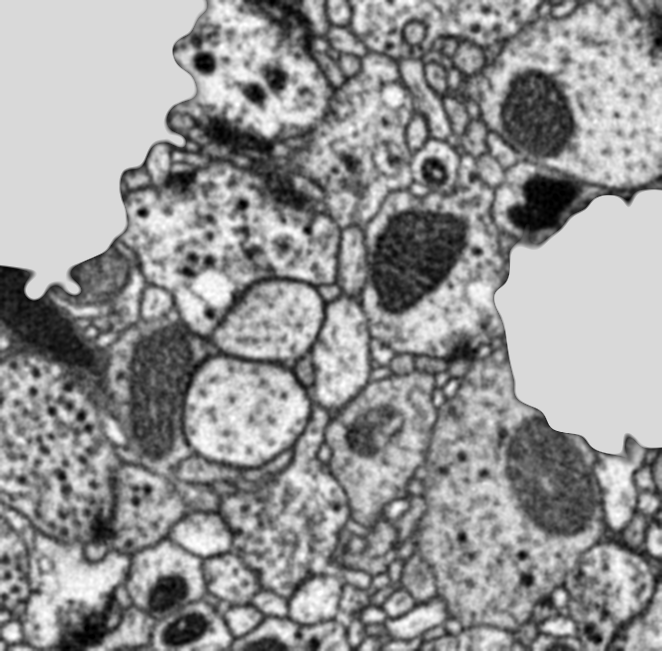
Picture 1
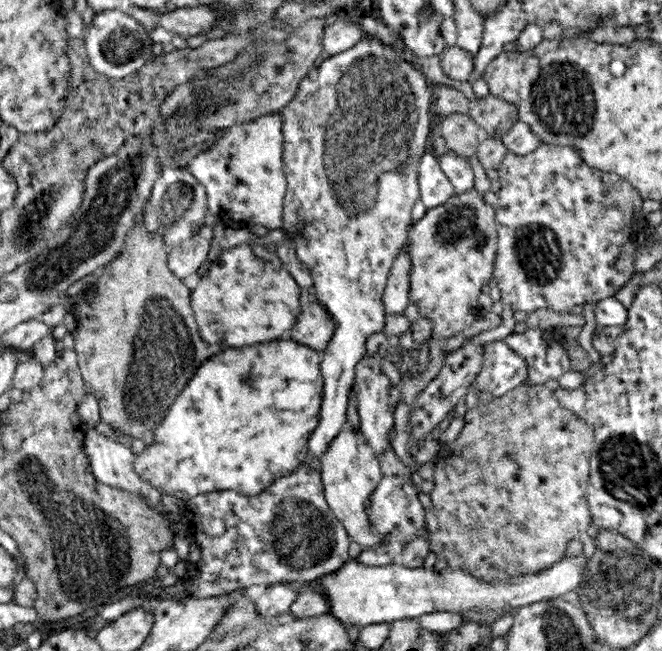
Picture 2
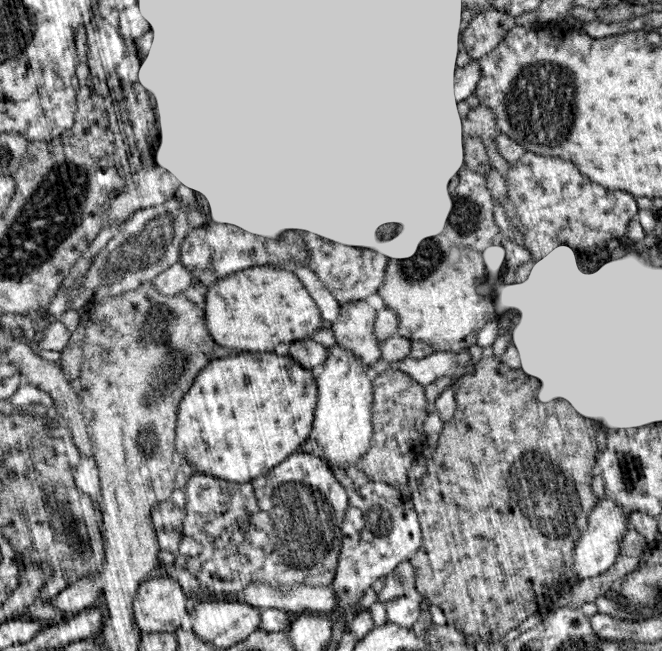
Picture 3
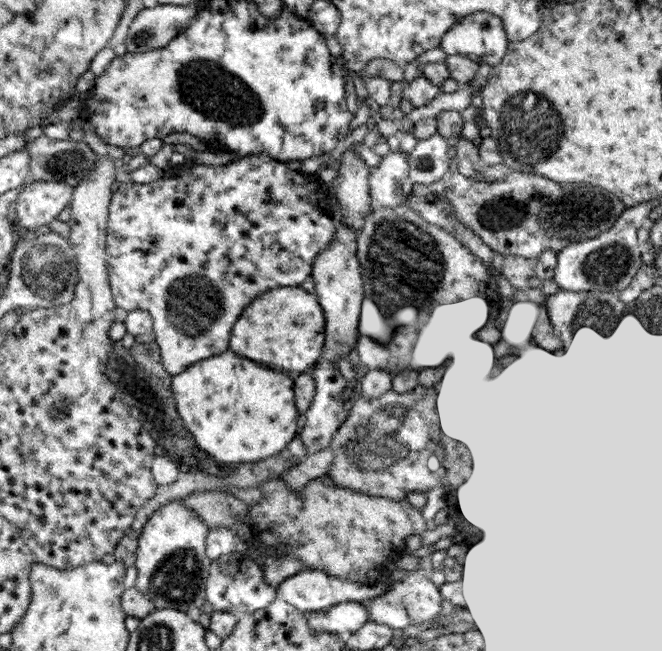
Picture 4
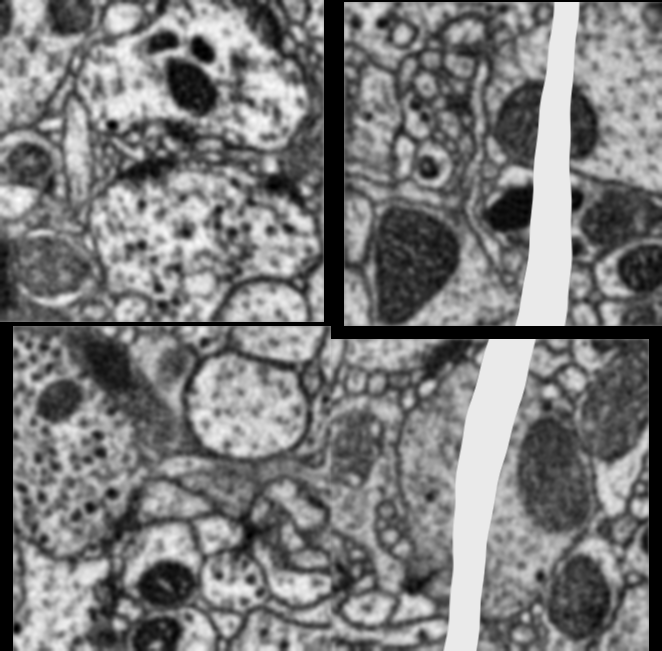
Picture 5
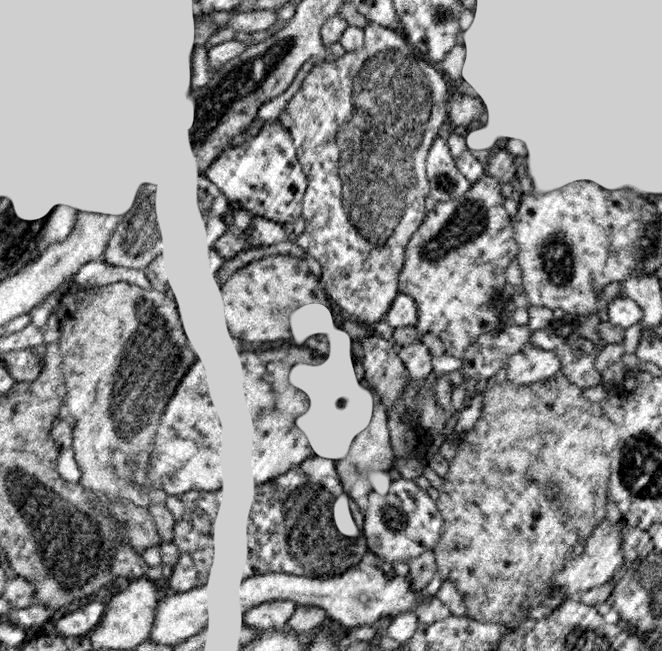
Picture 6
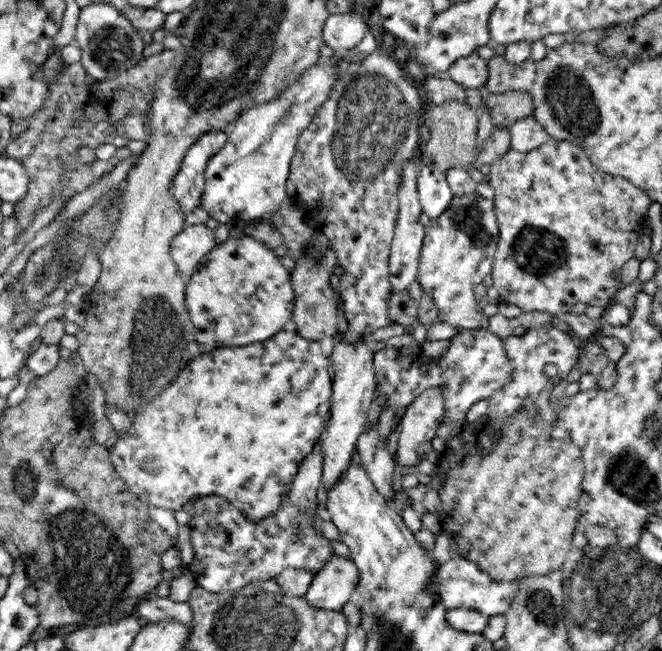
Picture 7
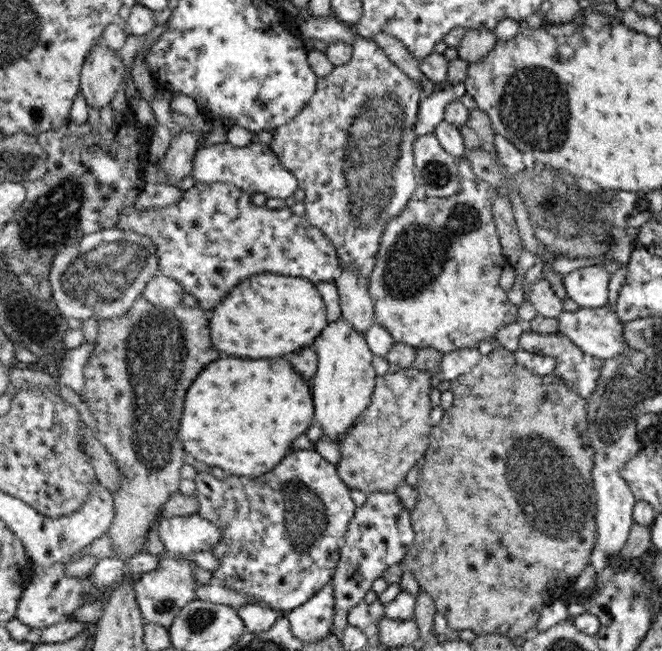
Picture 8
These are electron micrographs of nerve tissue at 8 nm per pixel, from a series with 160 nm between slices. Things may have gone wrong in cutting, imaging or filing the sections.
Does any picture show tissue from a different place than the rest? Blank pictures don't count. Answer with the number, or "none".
none

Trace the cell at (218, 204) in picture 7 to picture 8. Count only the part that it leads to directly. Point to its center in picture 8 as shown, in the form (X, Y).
(256, 169)

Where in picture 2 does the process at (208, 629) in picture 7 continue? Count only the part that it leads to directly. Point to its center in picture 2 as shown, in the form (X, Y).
(242, 628)

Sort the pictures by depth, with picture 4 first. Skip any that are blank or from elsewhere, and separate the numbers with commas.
4, 5, 1, 8, 3, 6, 2, 7

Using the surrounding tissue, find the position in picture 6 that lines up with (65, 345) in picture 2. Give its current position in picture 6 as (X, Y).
(48, 346)

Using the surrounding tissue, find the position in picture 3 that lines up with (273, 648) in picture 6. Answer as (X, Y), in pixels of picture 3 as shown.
(257, 649)

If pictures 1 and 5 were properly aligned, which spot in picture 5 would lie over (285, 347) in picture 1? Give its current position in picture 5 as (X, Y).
(292, 346)

